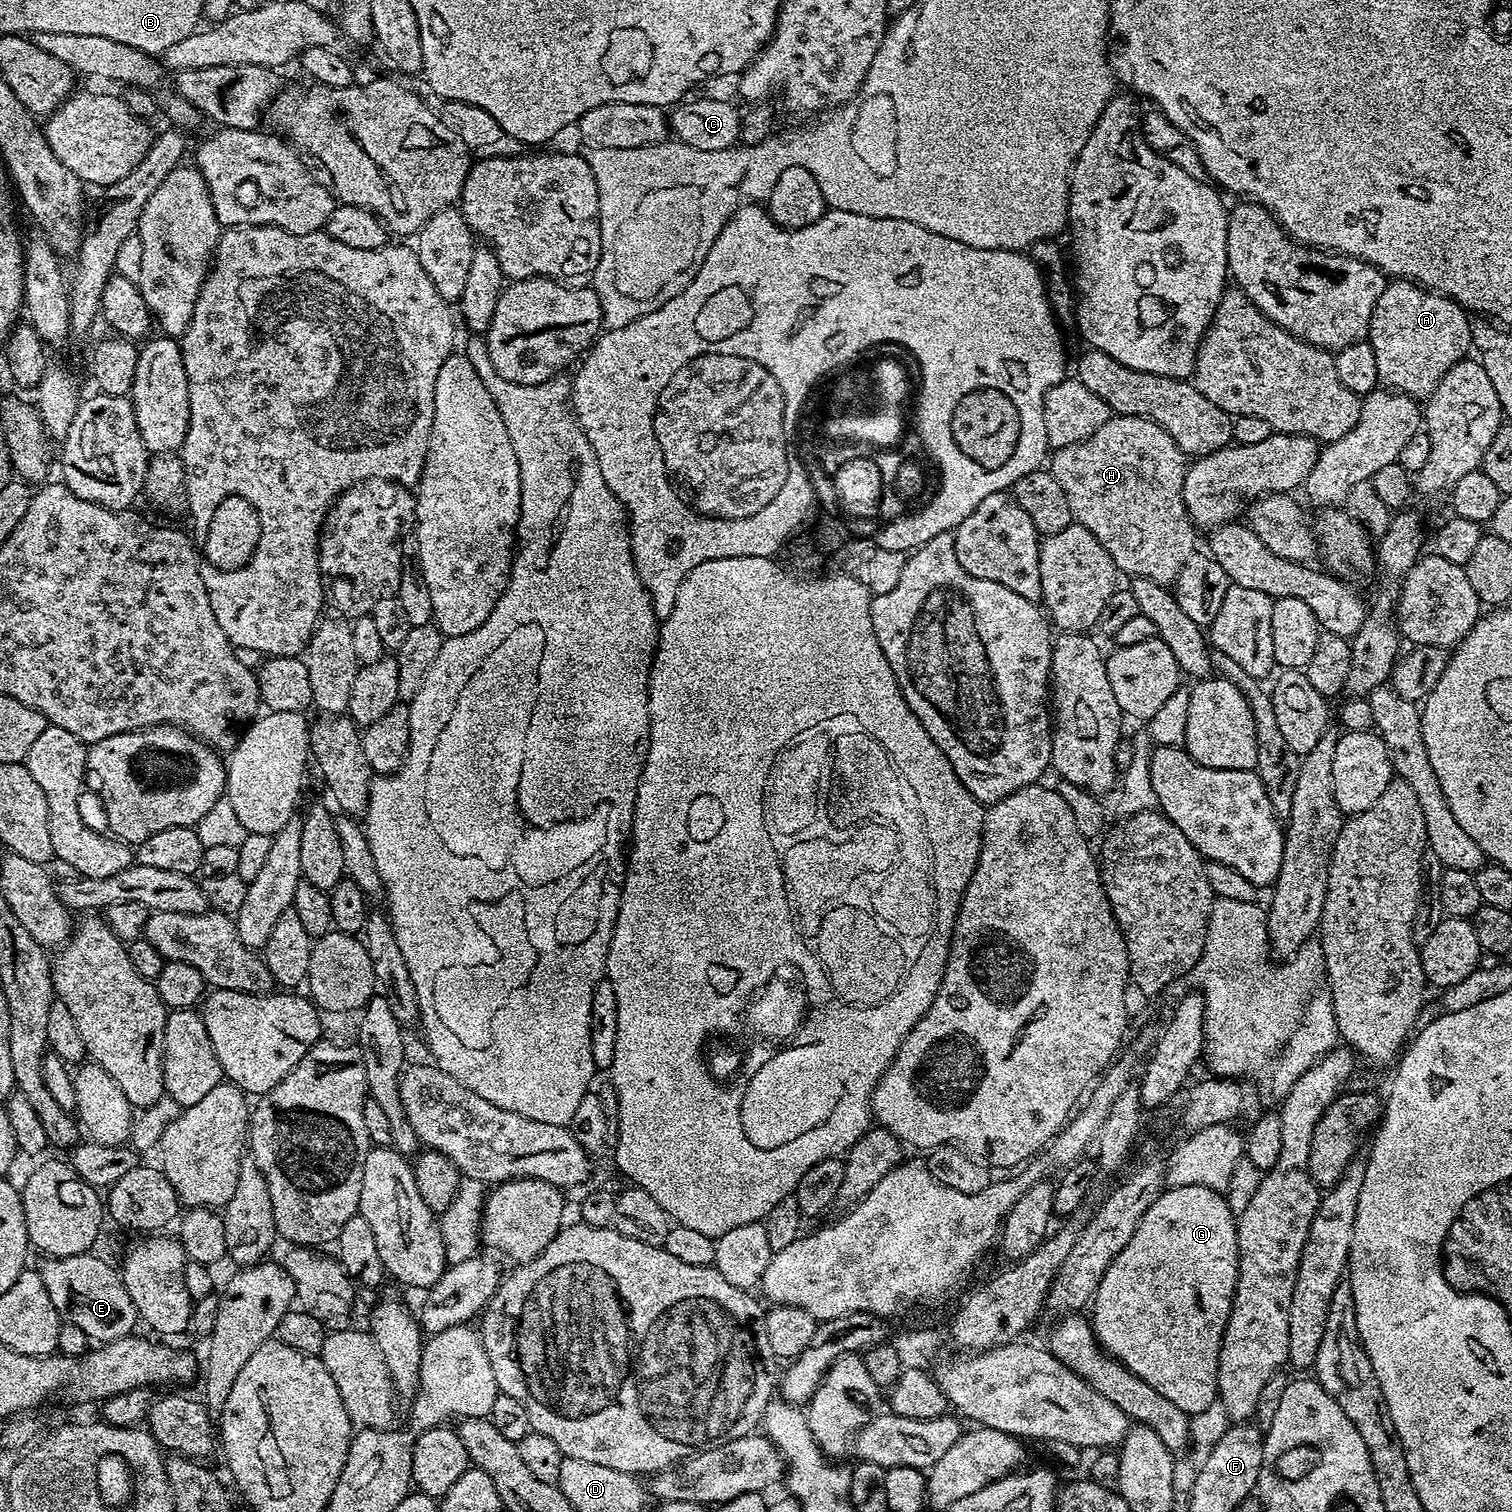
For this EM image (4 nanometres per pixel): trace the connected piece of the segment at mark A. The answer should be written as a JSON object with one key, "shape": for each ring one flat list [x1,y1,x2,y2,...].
{"shape":[[1393,279,1384,287,1382,298,1378,298,1374,306,1366,337,1366,342,1374,350,1374,358,1378,358,1380,384,1393,392,1403,392,1405,396,1426,398,1434,386,1442,382,1442,374,1446,374,1450,366,1469,355,1472,348,1472,325,1469,313,1456,300,1451,300,1441,292,1422,288,1411,280]]}

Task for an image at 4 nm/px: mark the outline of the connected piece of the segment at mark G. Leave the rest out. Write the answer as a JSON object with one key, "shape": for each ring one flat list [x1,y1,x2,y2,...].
{"shape":[[1202,1185,1169,1187,1167,1190,1161,1191,1156,1201,1146,1210,1146,1214,1142,1214,1130,1242,1126,1242,1126,1246,1122,1246,1120,1253,1113,1258,1110,1266,1102,1274,1102,1282,1090,1305,1092,1332,1096,1335,1096,1340,1100,1343,1101,1348,1109,1356,1119,1360,1121,1364,1125,1364,1131,1372,1136,1372,1138,1378,1142,1378,1142,1382,1154,1386,1154,1390,1158,1390,1158,1394,1162,1394,1162,1398,1170,1398,1170,1402,1174,1402,1174,1406,1178,1406,1178,1410,1188,1413,1189,1417,1198,1415,1218,1400,1216,1394,1218,1354,1220,1353,1222,1334,1226,1330,1230,1318,1232,1299,1236,1293,1238,1262,1240,1261,1240,1251,1236,1241,1237,1217,1234,1215,1234,1208,1232,1212,1231,1206,1223,1198,1224,1196,1219,1191,1208,1189]]}

